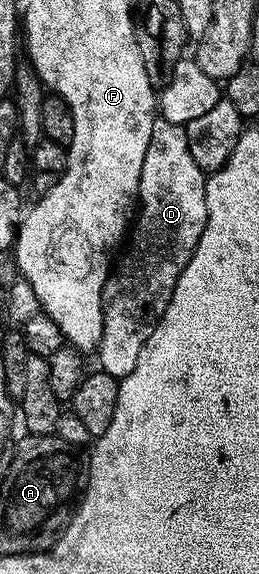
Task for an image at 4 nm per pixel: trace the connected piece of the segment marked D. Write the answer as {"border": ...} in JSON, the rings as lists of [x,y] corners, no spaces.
{"border":[[[158,122],[151,133],[147,153],[143,157],[143,173],[139,177],[137,190],[139,210],[131,227],[133,244],[120,252],[115,266],[110,270],[109,279],[105,282],[101,298],[102,333],[100,341],[97,342],[95,358],[101,362],[98,363],[100,370],[106,371],[112,379],[125,379],[127,373],[135,369],[147,337],[151,337],[155,325],[163,317],[175,293],[175,285],[183,269],[191,261],[199,245],[199,237],[203,237],[203,229],[207,225],[206,178],[206,172],[201,170],[195,157],[191,157],[184,126],[179,123]]]}

